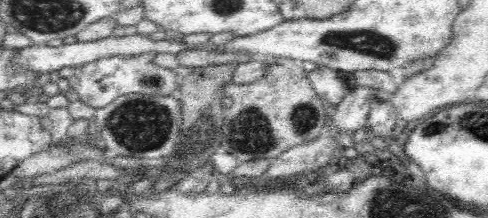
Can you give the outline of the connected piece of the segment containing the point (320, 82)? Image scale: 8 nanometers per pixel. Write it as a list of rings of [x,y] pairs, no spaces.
[[[317,66],[308,73],[312,88],[320,95],[321,99],[327,99],[330,105],[337,105],[353,88],[349,87],[341,71],[327,66]]]

